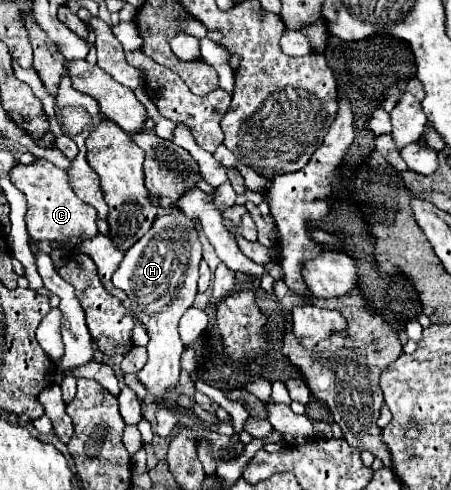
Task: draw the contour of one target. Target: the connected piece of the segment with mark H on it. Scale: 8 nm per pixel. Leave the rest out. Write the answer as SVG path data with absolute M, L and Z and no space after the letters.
M164 214L158 216L152 224L152 228L148 230L148 234L144 234L124 256L124 260L120 262L118 270L112 276L112 282L116 288L122 288L128 298L130 298L130 312L144 324L150 342L148 342L148 362L146 366L138 372L140 382L146 386L146 390L156 396L158 404L162 406L156 414L156 432L160 436L172 436L176 426L178 426L178 418L176 412L172 408L166 406L166 402L172 398L172 390L178 382L180 376L180 356L184 352L184 342L180 338L178 332L178 324L180 318L184 316L184 312L192 306L194 296L196 296L196 282L198 282L198 264L202 260L202 244L198 240L198 228L196 224L186 218L184 214Z

